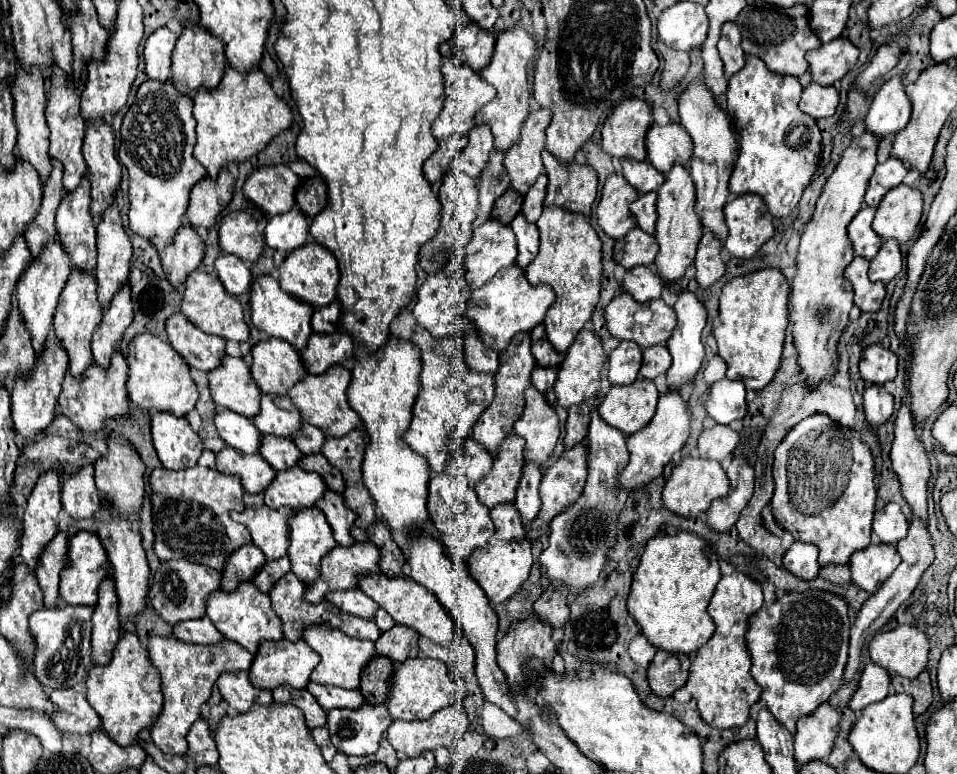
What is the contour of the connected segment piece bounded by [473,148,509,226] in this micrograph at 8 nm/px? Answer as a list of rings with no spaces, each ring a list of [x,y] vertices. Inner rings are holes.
[[[493,148],[493,156],[489,156],[489,164],[485,166],[485,172],[481,172],[481,180],[475,180],[477,190],[479,190],[479,210],[477,210],[477,220],[473,222],[475,226],[483,224],[491,216],[491,208],[495,200],[507,192],[509,188],[509,176],[503,166],[503,152],[497,152]]]

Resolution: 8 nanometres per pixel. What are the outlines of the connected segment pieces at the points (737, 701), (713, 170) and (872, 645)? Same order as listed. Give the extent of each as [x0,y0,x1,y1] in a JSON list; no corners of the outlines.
[[685,570,763,730],[679,78,739,240],[869,626,929,678]]

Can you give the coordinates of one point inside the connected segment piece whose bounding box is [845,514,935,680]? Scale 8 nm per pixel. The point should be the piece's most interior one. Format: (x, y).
(916, 549)

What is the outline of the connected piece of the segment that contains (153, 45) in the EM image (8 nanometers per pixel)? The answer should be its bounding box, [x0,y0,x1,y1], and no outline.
[145,28,177,80]

